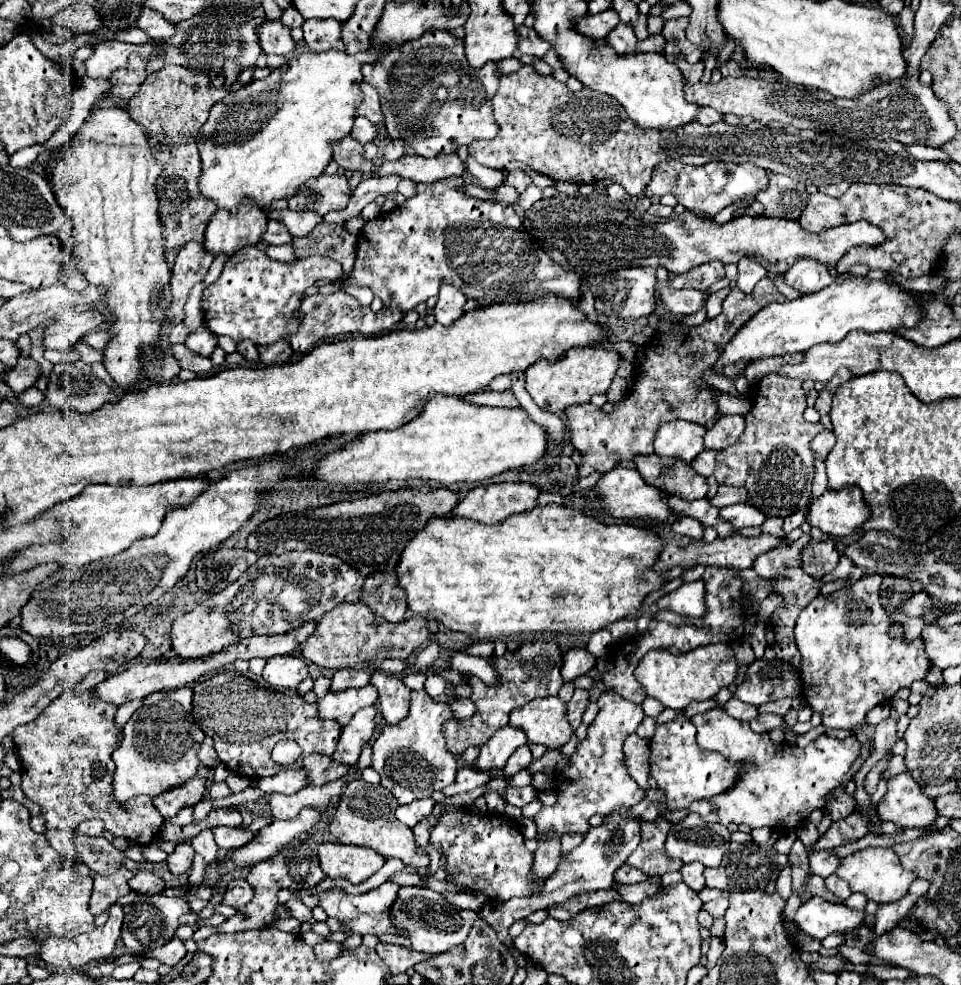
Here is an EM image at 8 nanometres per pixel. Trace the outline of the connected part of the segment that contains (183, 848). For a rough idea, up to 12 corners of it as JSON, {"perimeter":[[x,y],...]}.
{"perimeter":[[189,842],[177,844],[169,854],[171,874],[185,874],[193,864]]}

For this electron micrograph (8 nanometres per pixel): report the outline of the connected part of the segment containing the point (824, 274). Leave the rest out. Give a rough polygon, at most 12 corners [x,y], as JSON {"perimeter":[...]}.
{"perimeter":[[813,258],[799,260],[785,272],[785,284],[803,294],[819,292],[835,279]]}

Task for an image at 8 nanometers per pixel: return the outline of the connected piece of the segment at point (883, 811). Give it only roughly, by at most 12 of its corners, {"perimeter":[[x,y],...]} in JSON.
{"perimeter":[[909,774],[889,780],[877,814],[903,828],[937,818]]}

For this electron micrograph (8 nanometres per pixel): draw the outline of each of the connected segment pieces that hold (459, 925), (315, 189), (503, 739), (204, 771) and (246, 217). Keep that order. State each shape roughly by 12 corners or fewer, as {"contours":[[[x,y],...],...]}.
{"contours":[[[401,886],[389,916],[411,948],[461,944],[479,912],[421,886]],[[321,174],[299,186],[291,210],[327,214],[353,196],[345,176]],[[511,726],[481,746],[473,770],[493,772],[527,742]],[[200,763],[193,780],[151,798],[163,818],[203,798],[209,768]],[[261,208],[235,216],[217,210],[205,230],[205,250],[233,254],[257,244],[267,228]]]}

